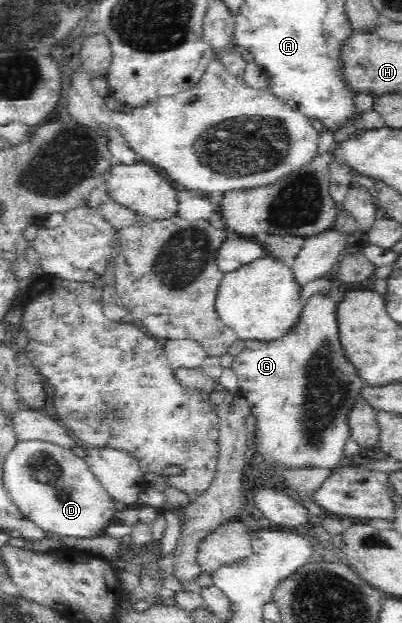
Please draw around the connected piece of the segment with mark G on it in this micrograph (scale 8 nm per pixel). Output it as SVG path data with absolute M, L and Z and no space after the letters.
M314 295L310 297L302 311L301 323L290 331L290 334L278 339L276 341L254 341L246 340L245 347L242 349L240 355L234 357L234 363L232 363L232 370L236 373L239 389L242 395L248 400L249 413L254 415L256 419L256 433L254 433L254 449L257 455L262 457L260 461L260 467L264 471L274 471L276 473L276 465L282 465L284 469L310 469L311 467L318 467L318 469L330 469L332 472L337 468L340 468L343 464L349 462L349 459L344 455L344 445L346 441L351 437L350 426L348 426L348 417L350 417L350 411L354 409L357 399L360 396L360 391L365 382L362 376L359 375L358 369L355 364L348 359L346 351L342 348L340 343L341 337L339 336L339 324L337 319L337 308L333 297Z

